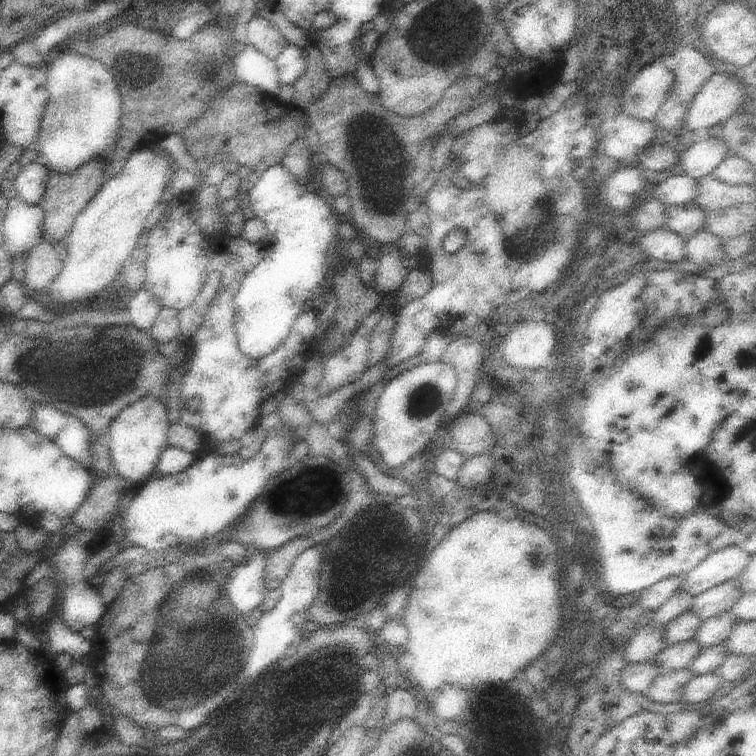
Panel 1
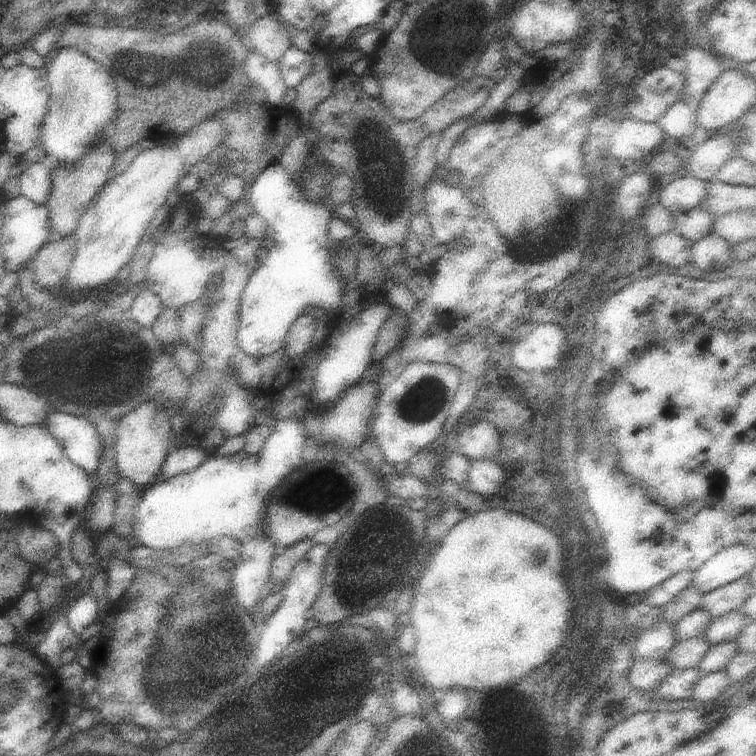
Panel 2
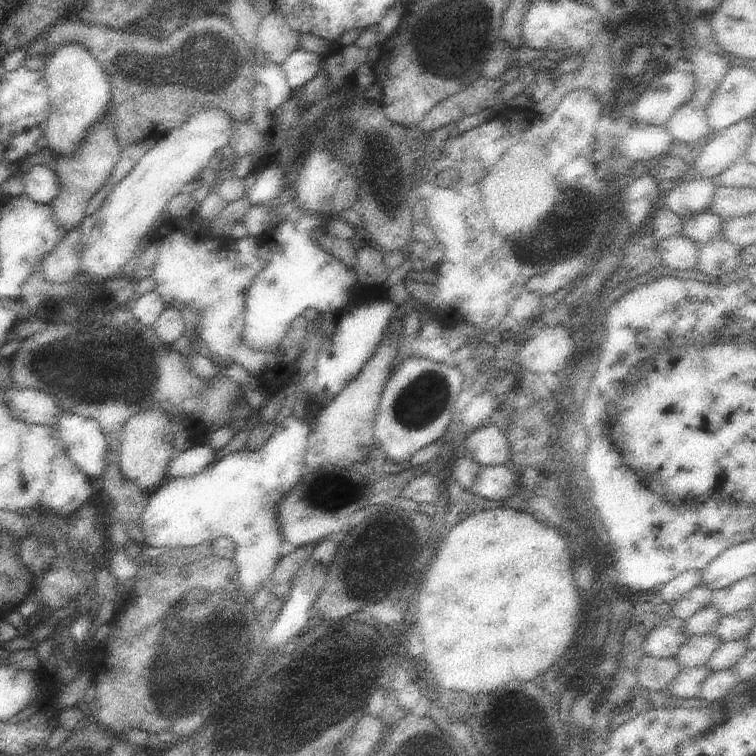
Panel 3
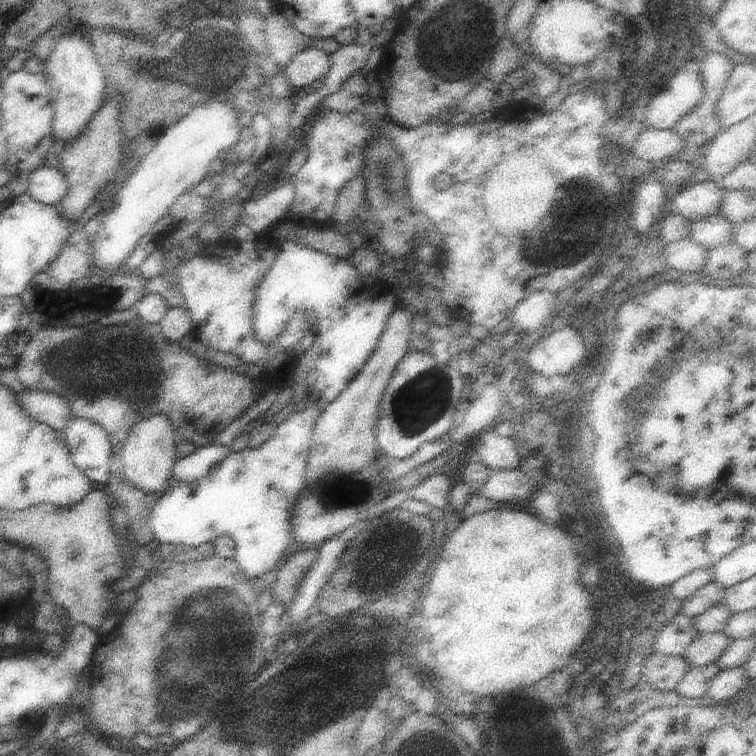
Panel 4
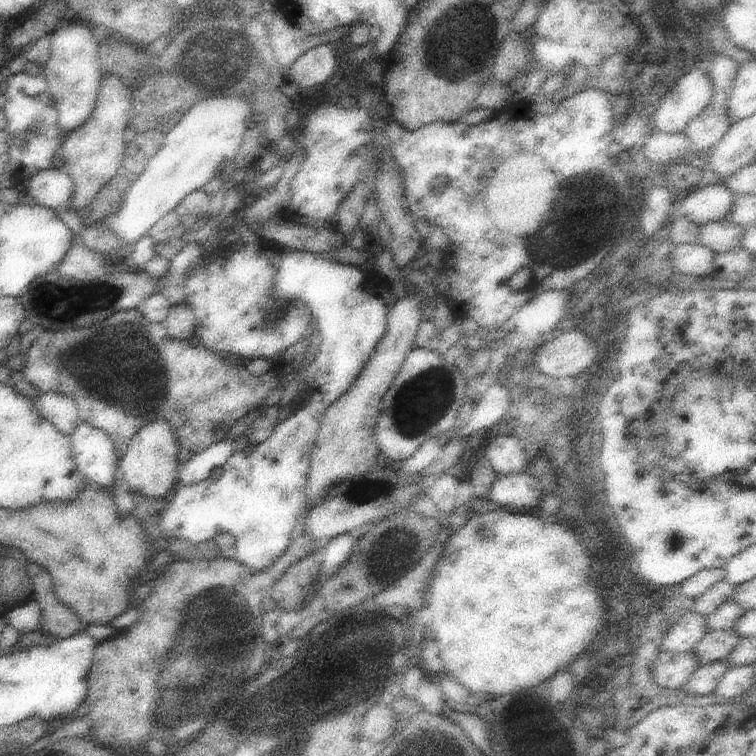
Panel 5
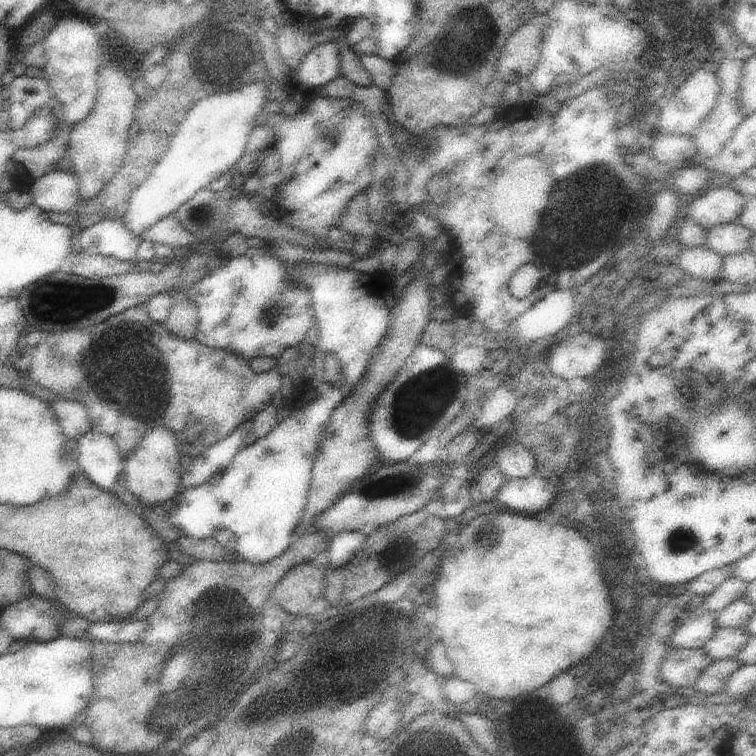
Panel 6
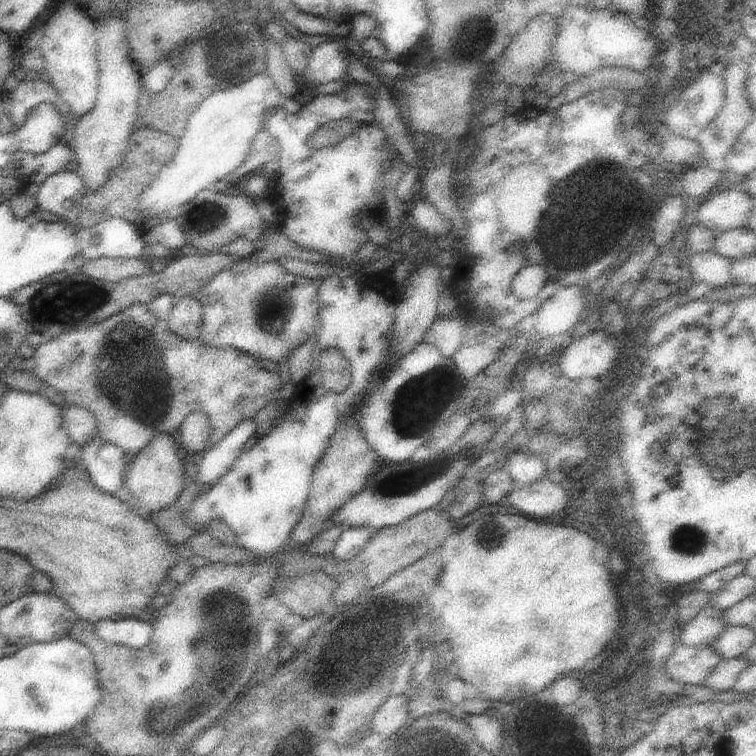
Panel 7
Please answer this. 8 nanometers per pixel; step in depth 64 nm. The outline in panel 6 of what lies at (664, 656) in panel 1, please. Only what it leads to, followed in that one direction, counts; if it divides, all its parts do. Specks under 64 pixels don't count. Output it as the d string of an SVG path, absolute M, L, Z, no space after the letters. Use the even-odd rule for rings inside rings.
M719 628L711 640L705 642L703 650L707 652L709 658L717 660L727 660L727 658L737 658L739 652L745 648L745 644L749 642L751 632L743 630L743 628Z

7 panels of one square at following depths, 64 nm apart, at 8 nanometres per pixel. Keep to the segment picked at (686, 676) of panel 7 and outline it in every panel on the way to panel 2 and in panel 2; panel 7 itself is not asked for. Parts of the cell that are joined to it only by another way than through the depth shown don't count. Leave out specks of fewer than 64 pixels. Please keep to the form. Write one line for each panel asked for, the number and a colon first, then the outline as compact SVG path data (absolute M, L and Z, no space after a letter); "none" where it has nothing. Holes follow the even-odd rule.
2: M637 658L627 672L629 674L627 678L633 688L643 690L643 692L653 692L671 670L675 670L675 668L669 666L667 660L641 660L641 658Z
3: M645 656L637 664L637 678L639 678L639 684L647 690L667 692L681 670L683 666L677 664L677 658Z
4: M649 656L643 666L645 682L659 692L673 692L683 680L685 672L693 668L683 656Z
5: M661 652L655 662L653 676L661 688L679 690L689 682L693 672L699 670L701 666L703 666L703 662L699 660L699 656L695 652L683 652L683 654Z
6: M671 648L661 664L661 676L667 684L679 688L693 688L697 678L705 668L709 668L715 660L707 656L703 648L687 650L687 648Z

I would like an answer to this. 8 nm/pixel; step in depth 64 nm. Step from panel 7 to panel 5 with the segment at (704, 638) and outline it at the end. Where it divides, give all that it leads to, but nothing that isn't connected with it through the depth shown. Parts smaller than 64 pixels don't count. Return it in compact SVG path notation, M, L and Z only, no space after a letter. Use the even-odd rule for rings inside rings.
M691 610L663 638L661 652L675 652L675 654L693 652L707 632L711 632L707 624L707 616Z

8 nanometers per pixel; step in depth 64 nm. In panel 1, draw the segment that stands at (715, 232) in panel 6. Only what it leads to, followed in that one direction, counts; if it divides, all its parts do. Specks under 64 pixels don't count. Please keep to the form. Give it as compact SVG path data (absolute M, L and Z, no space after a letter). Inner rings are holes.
M691 202L687 206L665 206L665 224L673 234L679 234L679 238L685 242L689 236L693 236L699 230L705 230L705 216L703 210Z

